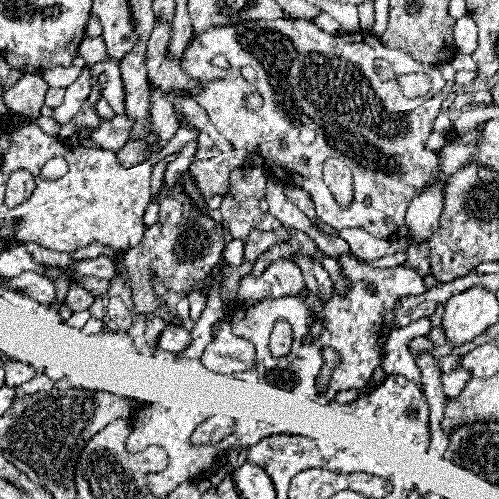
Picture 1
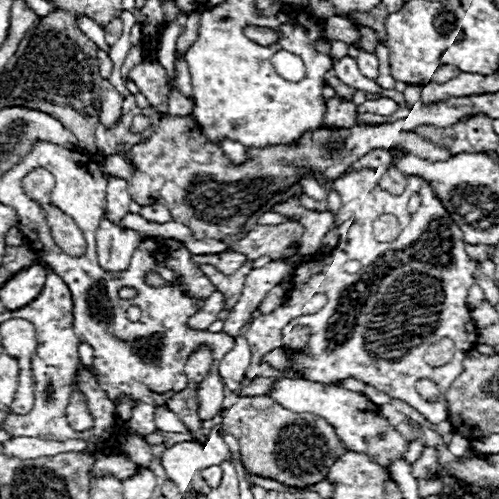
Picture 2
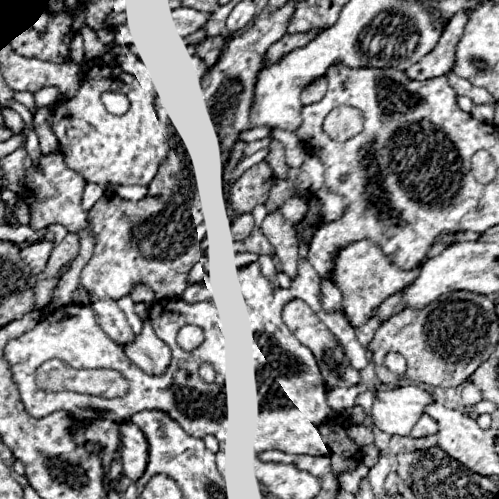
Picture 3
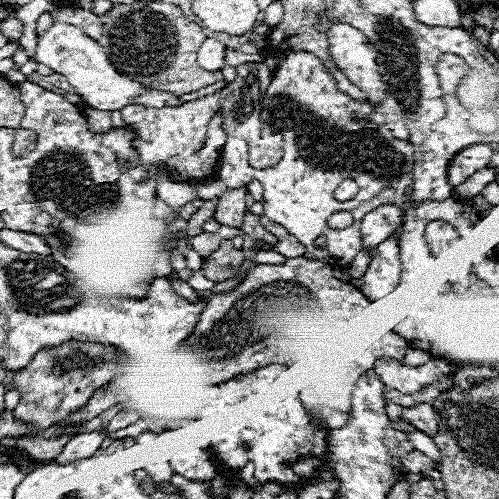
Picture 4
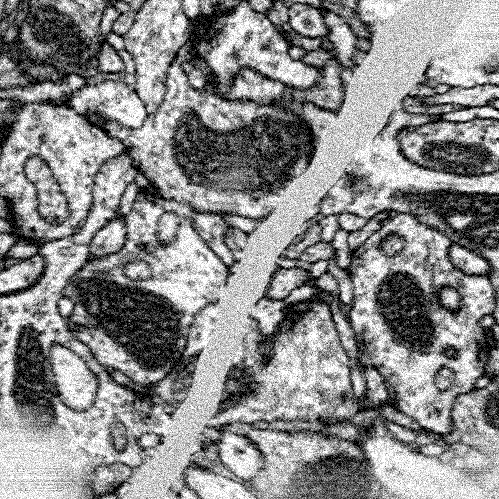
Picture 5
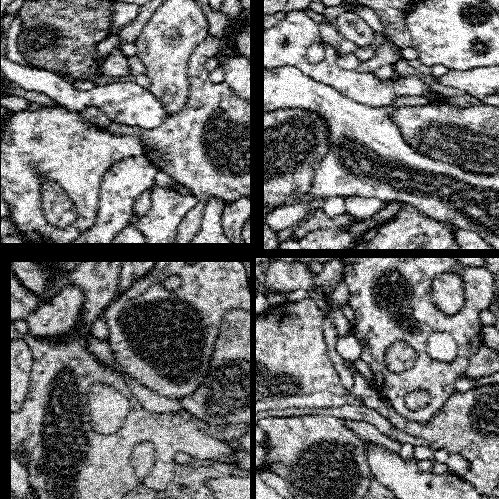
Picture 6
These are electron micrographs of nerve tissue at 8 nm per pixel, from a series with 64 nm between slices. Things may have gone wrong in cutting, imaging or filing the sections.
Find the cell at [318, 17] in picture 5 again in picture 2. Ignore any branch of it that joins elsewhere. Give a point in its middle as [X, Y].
[347, 69]

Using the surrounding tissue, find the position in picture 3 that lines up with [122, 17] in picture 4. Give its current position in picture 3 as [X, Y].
[490, 334]

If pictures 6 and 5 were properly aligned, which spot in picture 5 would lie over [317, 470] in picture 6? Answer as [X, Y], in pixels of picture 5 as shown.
[321, 490]

